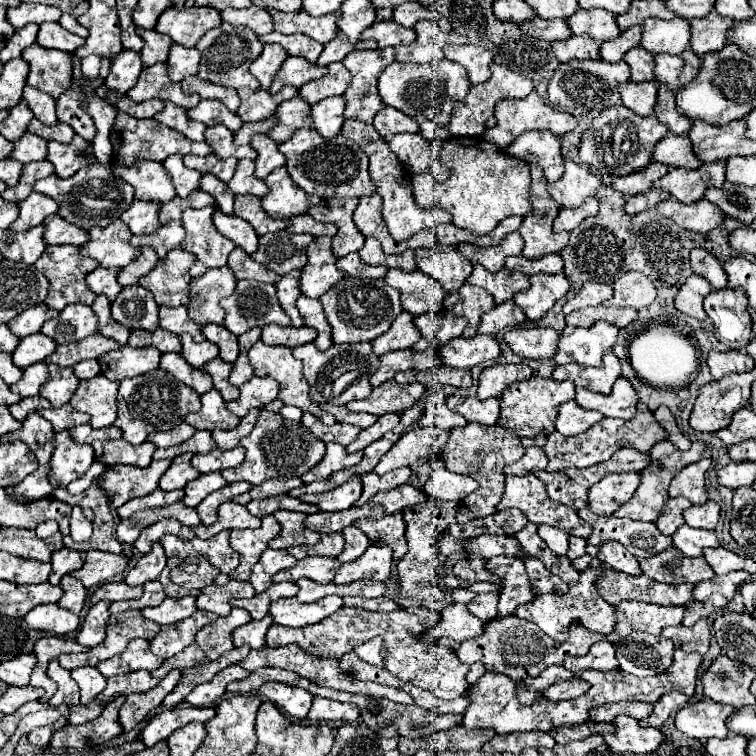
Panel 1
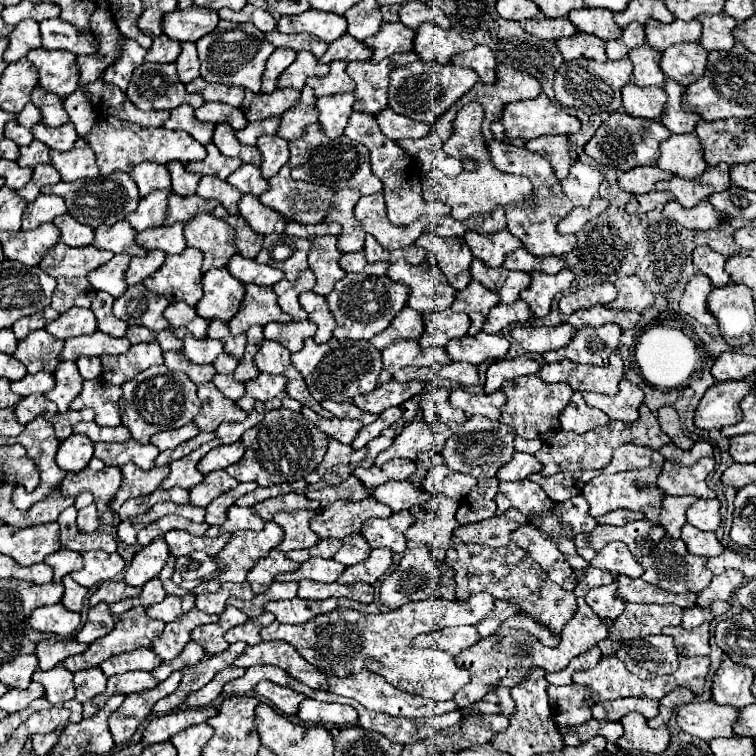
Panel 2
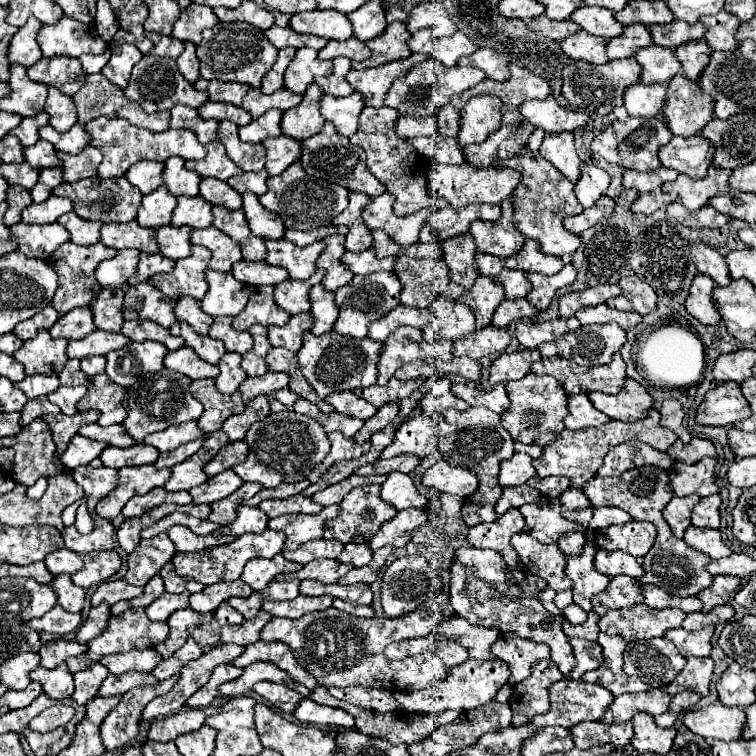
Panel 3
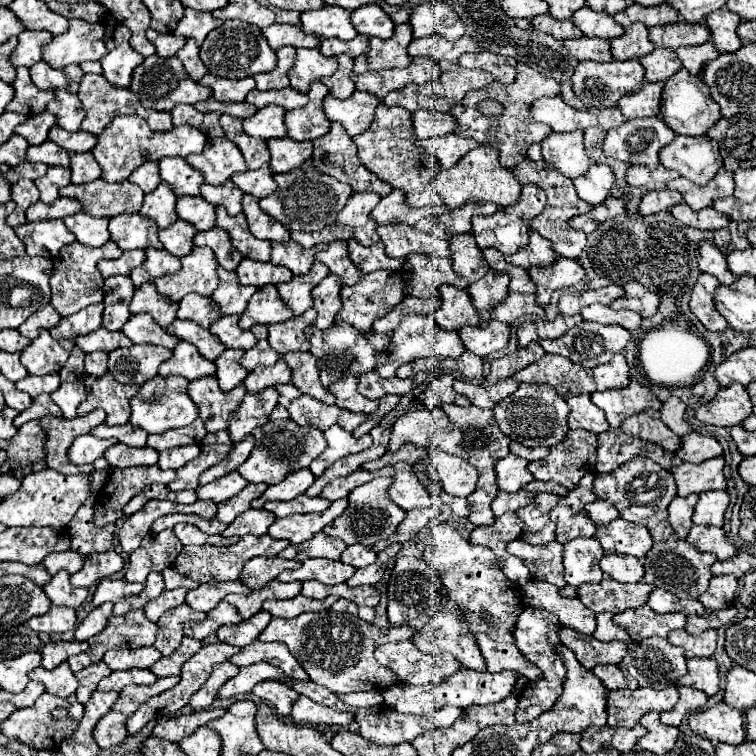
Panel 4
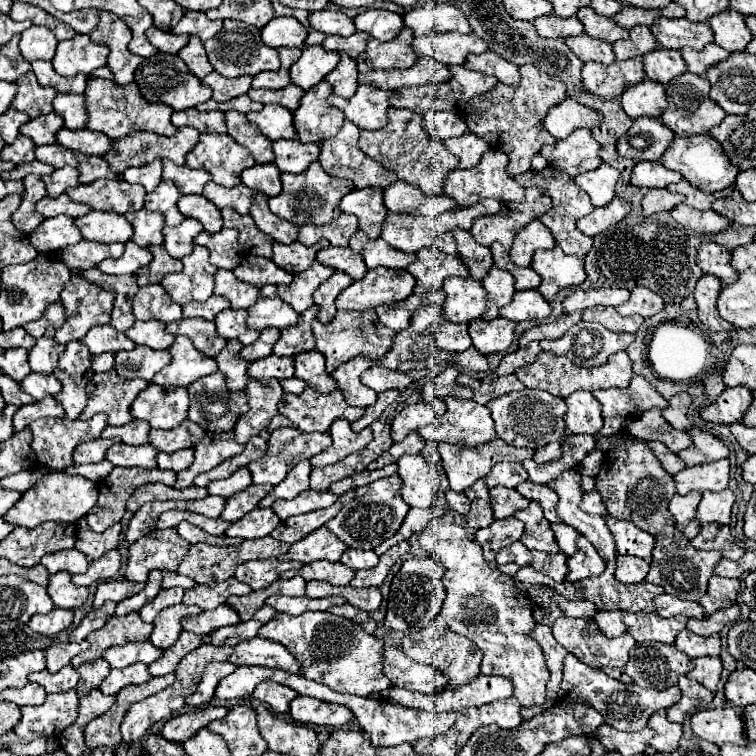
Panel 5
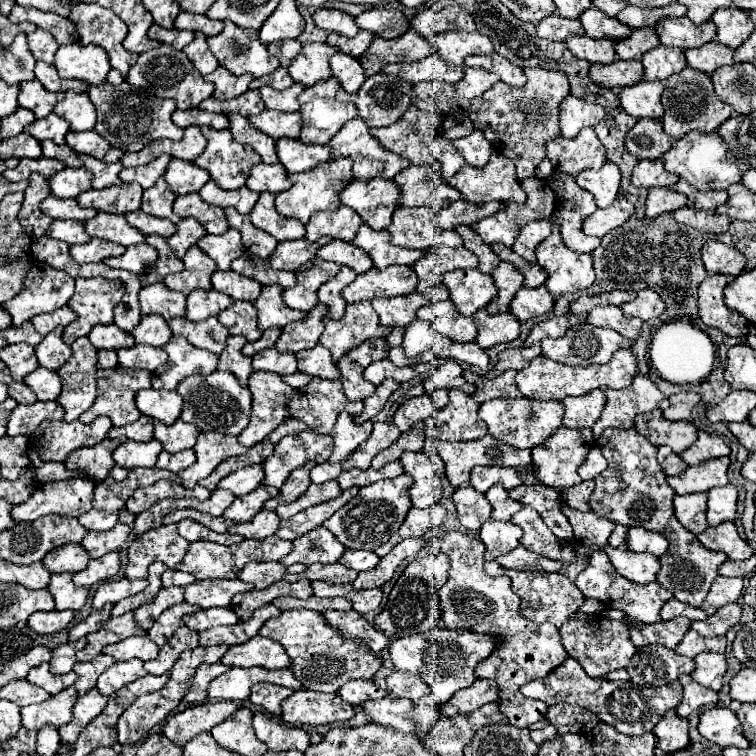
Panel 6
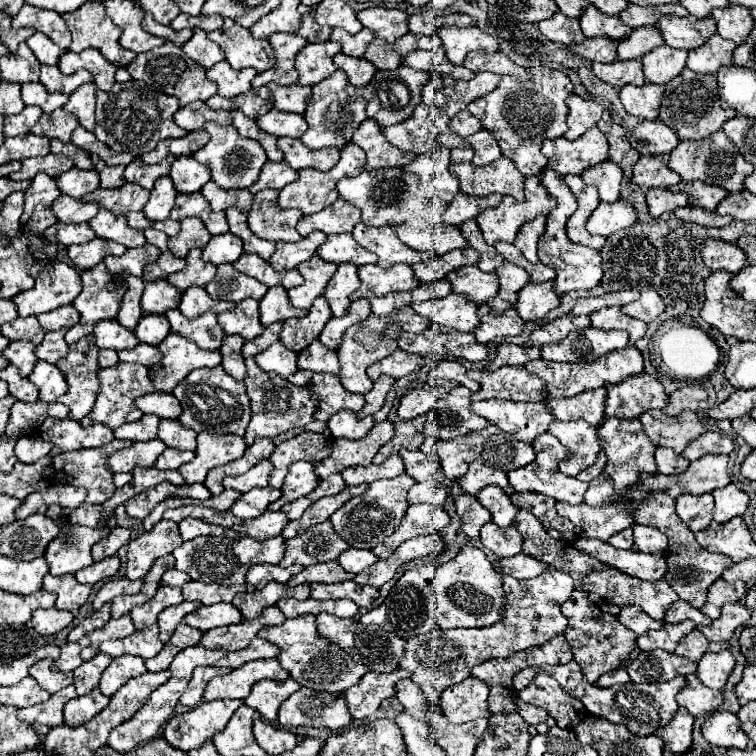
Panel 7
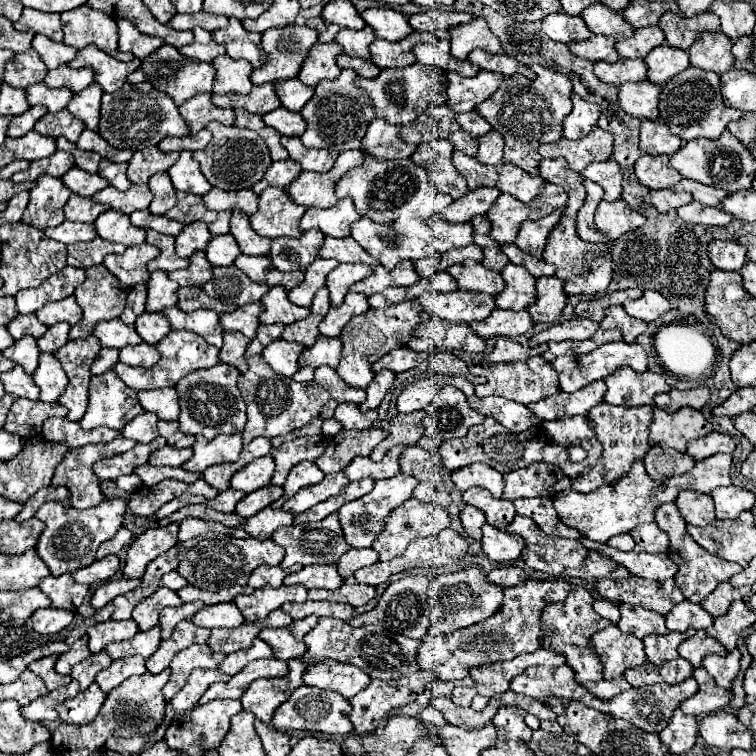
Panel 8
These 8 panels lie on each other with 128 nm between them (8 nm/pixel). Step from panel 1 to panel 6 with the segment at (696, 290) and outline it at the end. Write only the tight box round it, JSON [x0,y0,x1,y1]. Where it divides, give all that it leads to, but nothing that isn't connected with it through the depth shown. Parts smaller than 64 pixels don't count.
[698,274,750,336]

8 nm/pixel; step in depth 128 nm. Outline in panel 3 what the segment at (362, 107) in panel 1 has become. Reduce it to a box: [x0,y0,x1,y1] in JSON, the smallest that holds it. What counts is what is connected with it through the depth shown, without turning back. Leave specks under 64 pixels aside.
[346,54,428,106]

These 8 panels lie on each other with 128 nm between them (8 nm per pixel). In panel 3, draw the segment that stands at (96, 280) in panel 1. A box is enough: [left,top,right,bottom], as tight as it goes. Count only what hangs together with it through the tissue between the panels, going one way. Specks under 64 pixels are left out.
[96,250,138,286]

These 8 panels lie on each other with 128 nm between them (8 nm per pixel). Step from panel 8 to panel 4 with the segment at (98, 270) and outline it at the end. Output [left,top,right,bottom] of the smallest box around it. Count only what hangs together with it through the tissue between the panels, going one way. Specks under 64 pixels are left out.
[50,302,104,340]

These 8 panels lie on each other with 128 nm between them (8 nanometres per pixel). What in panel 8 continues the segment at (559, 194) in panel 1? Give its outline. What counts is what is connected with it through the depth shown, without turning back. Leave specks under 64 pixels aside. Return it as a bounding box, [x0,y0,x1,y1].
[582,158,622,202]

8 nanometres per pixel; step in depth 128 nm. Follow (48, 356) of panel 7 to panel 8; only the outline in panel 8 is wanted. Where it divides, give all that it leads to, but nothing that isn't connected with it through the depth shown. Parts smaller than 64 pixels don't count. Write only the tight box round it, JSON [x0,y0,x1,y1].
[38,322,70,354]

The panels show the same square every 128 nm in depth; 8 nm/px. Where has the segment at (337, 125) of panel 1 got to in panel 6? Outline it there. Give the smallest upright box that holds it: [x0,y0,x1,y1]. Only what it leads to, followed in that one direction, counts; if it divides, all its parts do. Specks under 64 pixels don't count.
[336,74,412,128]

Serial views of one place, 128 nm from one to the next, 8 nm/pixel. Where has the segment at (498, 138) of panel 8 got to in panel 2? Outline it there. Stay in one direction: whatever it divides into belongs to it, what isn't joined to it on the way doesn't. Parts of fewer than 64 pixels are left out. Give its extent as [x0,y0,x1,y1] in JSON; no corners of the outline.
[398,132,462,176]

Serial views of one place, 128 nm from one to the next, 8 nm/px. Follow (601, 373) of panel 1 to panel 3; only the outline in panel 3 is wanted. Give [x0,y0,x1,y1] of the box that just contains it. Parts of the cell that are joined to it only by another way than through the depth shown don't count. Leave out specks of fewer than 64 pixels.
[530,352,626,396]

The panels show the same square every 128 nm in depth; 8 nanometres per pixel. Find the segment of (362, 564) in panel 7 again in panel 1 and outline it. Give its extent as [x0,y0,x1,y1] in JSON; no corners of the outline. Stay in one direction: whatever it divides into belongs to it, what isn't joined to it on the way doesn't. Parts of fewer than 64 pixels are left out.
[338,526,370,562]

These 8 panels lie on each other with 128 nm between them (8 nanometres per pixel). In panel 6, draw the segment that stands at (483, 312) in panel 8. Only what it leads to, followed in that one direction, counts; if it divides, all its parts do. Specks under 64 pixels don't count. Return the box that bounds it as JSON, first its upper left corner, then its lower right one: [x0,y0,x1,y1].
[416,300,476,342]

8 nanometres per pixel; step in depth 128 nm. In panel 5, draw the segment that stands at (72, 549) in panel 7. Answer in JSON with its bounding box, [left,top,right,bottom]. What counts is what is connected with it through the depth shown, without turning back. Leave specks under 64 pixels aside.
[40,548,88,574]

